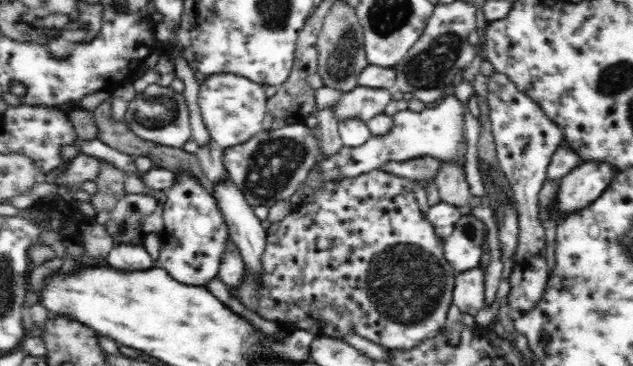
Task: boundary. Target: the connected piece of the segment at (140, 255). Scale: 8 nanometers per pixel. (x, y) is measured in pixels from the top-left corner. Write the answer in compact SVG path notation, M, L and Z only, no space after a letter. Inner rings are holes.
M120 244L112 248L107 255L106 262L110 267L118 268L117 270L134 271L148 270L157 265L157 260L150 258L144 244L130 245Z

